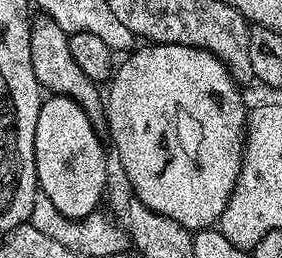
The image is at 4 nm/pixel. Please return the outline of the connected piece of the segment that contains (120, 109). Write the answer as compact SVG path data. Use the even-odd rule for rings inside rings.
M148 43L147 48L136 47L134 51L126 57L127 61L123 65L114 69L109 81L111 89L105 92L106 120L109 139L115 143L115 148L119 151L119 160L123 163L123 172L127 175L127 180L131 183L134 199L140 200L149 210L157 214L165 214L165 218L173 218L181 226L188 230L202 230L212 227L218 221L219 215L225 210L229 198L233 194L233 186L239 177L241 162L243 161L243 141L247 134L247 113L249 104L243 101L240 85L236 84L228 70L212 52L206 52L193 46L181 46L180 44L153 44Z

